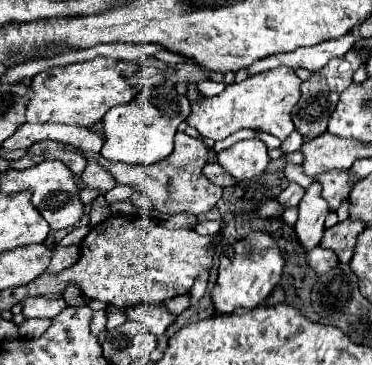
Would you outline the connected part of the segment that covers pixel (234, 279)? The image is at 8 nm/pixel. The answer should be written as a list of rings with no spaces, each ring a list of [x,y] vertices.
[[[256,231],[242,241],[228,245],[220,255],[218,281],[216,287],[212,289],[212,303],[216,313],[232,315],[234,309],[252,309],[262,305],[276,287],[276,283],[280,281],[282,267],[284,259],[276,247],[274,237],[268,233]]]

